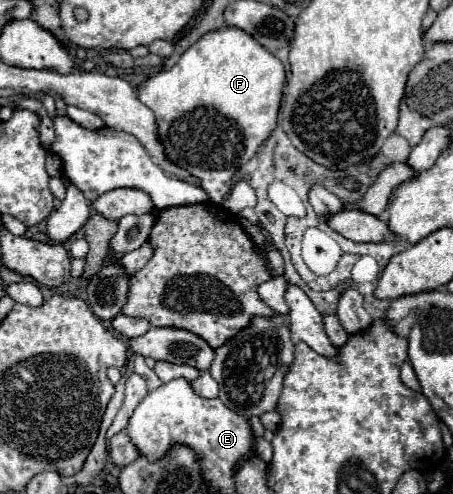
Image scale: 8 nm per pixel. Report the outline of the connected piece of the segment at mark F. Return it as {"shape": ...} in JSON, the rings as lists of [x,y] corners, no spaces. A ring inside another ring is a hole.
{"shape":[[[224,28],[204,34],[170,70],[148,76],[138,88],[138,98],[156,116],[166,158],[188,170],[212,204],[222,204],[234,172],[272,134],[284,80],[284,66],[274,54],[246,32]]]}

